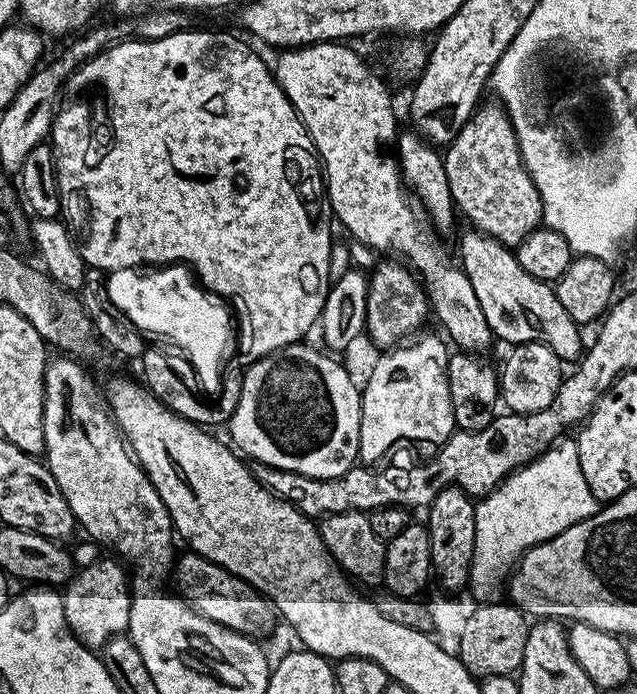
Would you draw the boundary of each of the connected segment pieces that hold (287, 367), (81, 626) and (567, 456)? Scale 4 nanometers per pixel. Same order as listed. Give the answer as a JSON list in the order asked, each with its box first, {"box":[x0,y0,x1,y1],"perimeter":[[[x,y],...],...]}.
[{"box":[230,342,361,478],"perimeter":[[[308,342],[288,344],[277,352],[256,358],[260,360],[254,361],[245,370],[236,409],[232,416],[230,412],[230,424],[232,420],[231,443],[249,461],[269,464],[272,468],[282,470],[294,470],[294,474],[306,474],[310,478],[338,478],[357,463],[360,454],[358,434],[361,389],[338,361],[331,360],[336,358],[317,348],[311,348]]]},{"box":[62,558,132,650],"perimeter":[[[100,558],[92,565],[79,569],[68,582],[62,594],[64,613],[69,628],[86,648],[93,650],[103,648],[105,642],[112,637],[123,635],[129,624],[129,606],[132,596],[130,592],[127,592],[126,574],[117,559],[105,558]]]},{"box":[470,439,598,601],"perimeter":[[[561,439],[523,468],[517,468],[489,496],[483,497],[476,504],[476,533],[470,592],[477,596],[475,598],[477,601],[491,601],[495,597],[492,595],[499,588],[501,591],[502,585],[509,579],[510,566],[515,565],[524,553],[562,534],[562,530],[590,518],[596,511],[598,511],[598,501],[594,498],[594,494],[590,494],[590,486],[586,486],[586,478],[582,478],[582,466],[578,466],[578,446],[575,439]]]}]

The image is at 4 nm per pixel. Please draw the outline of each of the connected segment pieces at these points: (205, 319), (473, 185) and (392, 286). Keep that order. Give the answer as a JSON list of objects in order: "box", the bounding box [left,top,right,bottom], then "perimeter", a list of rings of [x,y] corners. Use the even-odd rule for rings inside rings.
[{"box":[106,262,232,393],"perimeter":[[[179,262],[155,270],[119,268],[116,272],[107,273],[106,287],[109,298],[129,324],[141,333],[153,332],[169,340],[174,347],[181,348],[200,379],[199,387],[205,393],[219,390],[224,355],[232,340],[232,316],[223,299],[201,286],[197,277]]]},{"box":[443,103,542,249],"perimeter":[[[481,103],[447,145],[443,158],[453,205],[475,231],[515,249],[534,229],[541,227],[542,198],[522,162],[513,117],[502,105]]]},{"box":[366,258,430,350],"perimeter":[[[392,258],[385,260],[388,261],[378,265],[368,276],[366,336],[367,339],[372,339],[380,350],[391,350],[423,329],[420,327],[423,326],[424,319],[429,319],[430,309],[424,285],[414,275],[411,267]]]}]

